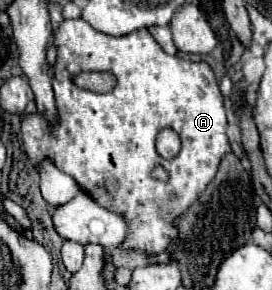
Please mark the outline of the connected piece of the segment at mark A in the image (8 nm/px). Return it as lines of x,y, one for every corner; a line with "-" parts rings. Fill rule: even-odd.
63,20
55,32
57,64
53,74
53,90
57,102
57,124
49,124
47,118
35,114
25,114
21,120
21,136
25,152
33,166
39,170
43,160
51,160
61,172
69,174
79,188
89,194
97,204
125,216
129,224
129,236
125,236
125,252
137,250
143,254
163,252
173,238
177,238
175,218
179,218
207,188
215,178
221,158
231,150
227,140
227,112
223,104
221,90
217,86
215,74
207,62
189,62
179,56
169,56
153,40
147,28
131,32
129,36
105,36
97,32
85,20
-
81,72
113,72
117,86
109,94
97,94
81,90
73,84
73,76
-
163,128
173,128
181,136
179,156
165,160
155,150
155,136
-
161,164
169,172
167,182
151,178
151,170

